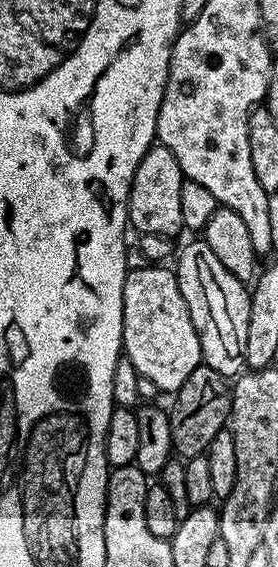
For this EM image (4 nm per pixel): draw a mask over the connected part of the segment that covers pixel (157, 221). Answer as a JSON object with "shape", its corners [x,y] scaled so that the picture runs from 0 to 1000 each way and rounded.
{"shape":[[[579,254],[543,257],[540,266],[504,282],[489,296],[489,310],[468,333],[468,362],[460,365],[460,392],[486,399],[496,413],[558,413],[622,422],[626,413],[658,411],[655,383],[647,381],[647,332],[662,309],[647,289],[633,289],[633,275],[604,268]]]}

